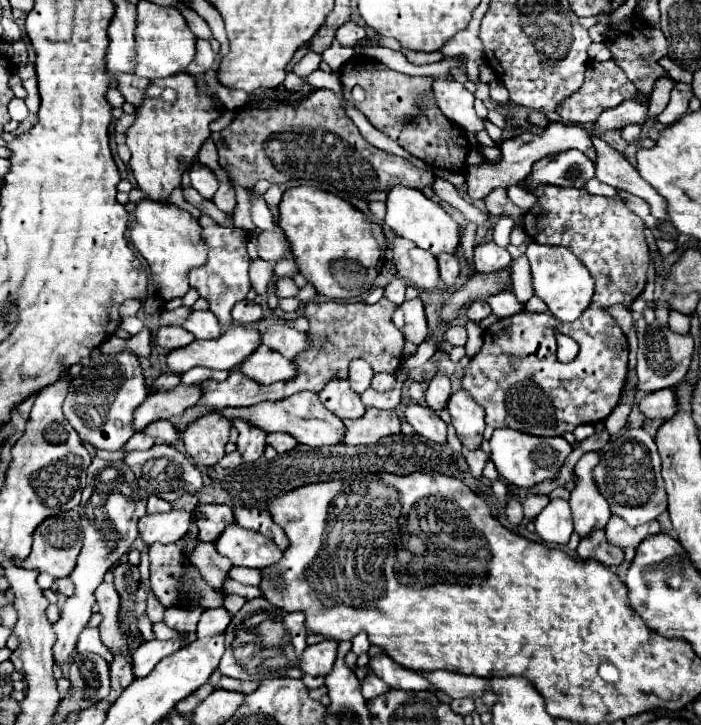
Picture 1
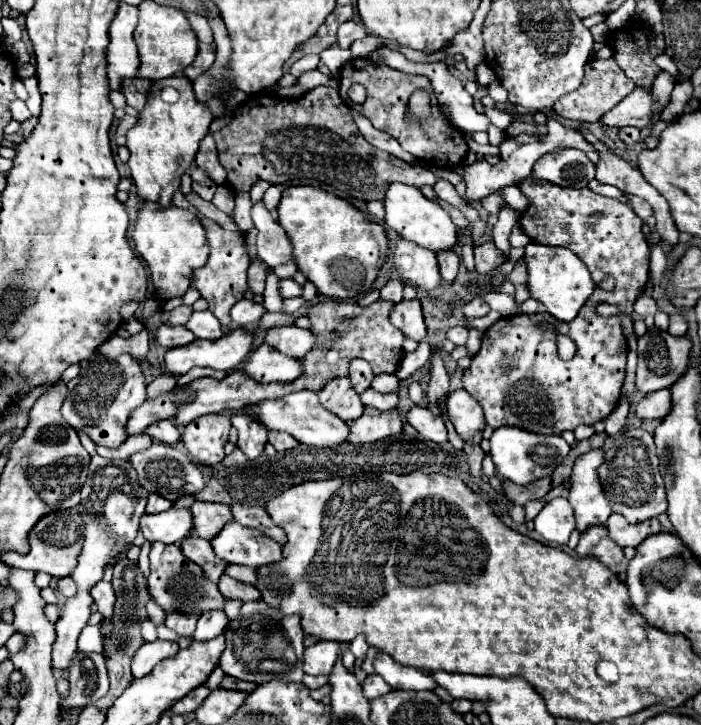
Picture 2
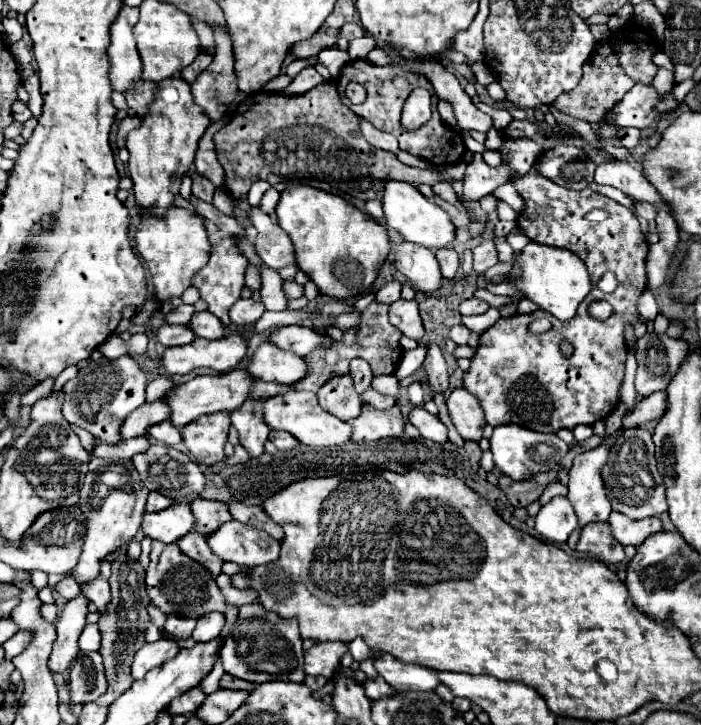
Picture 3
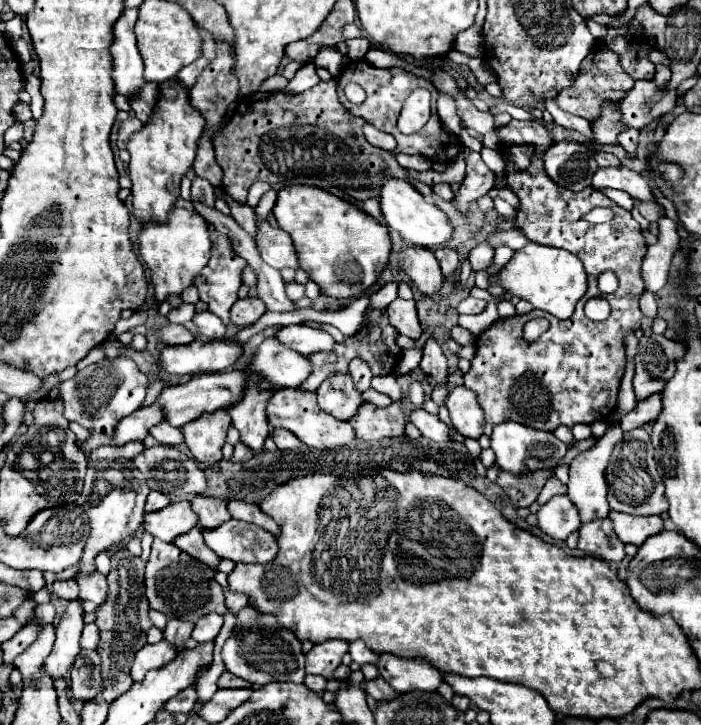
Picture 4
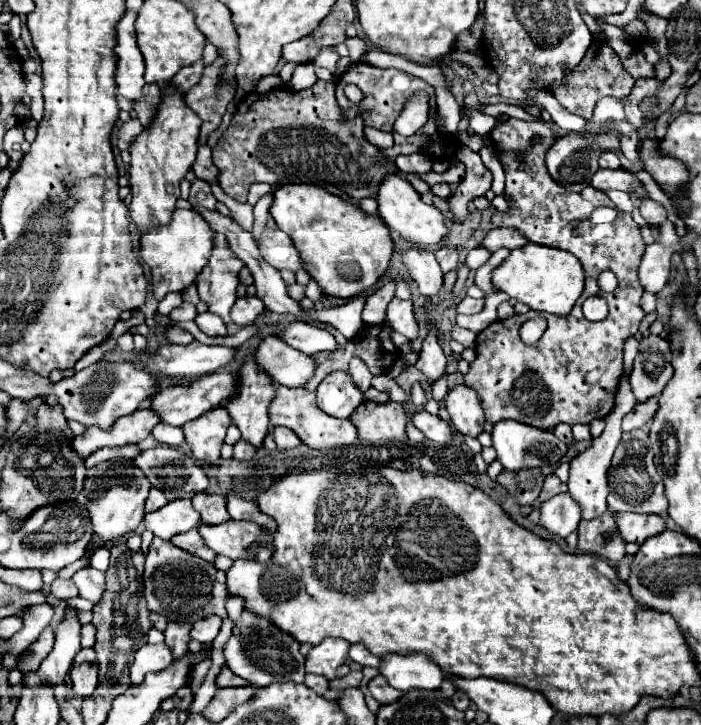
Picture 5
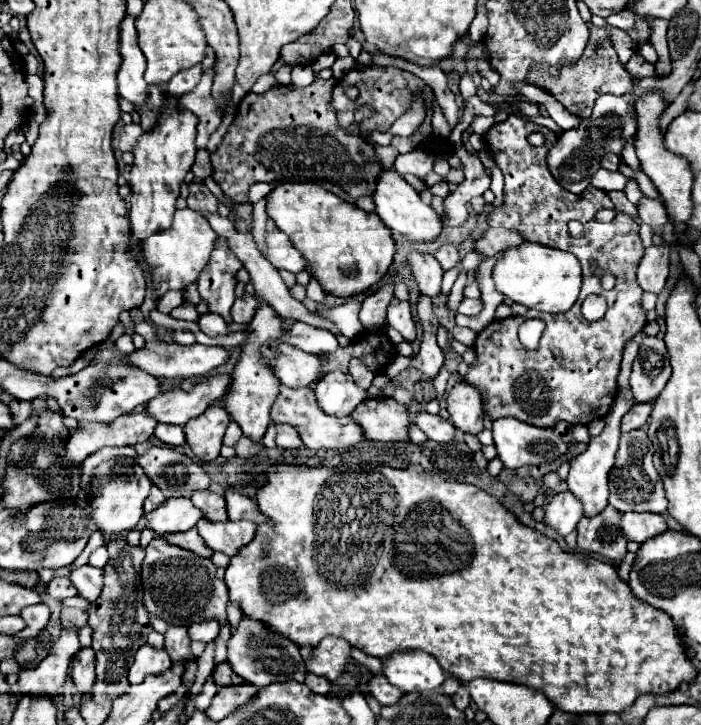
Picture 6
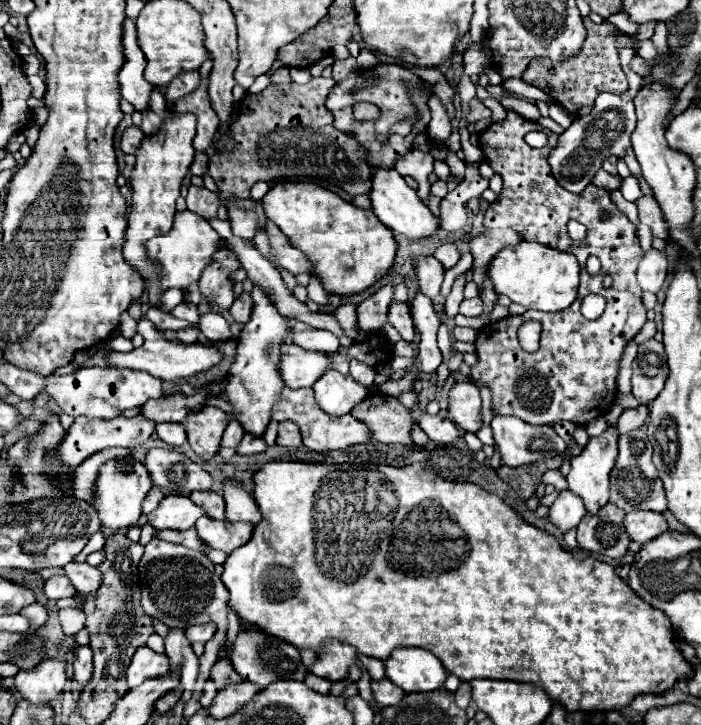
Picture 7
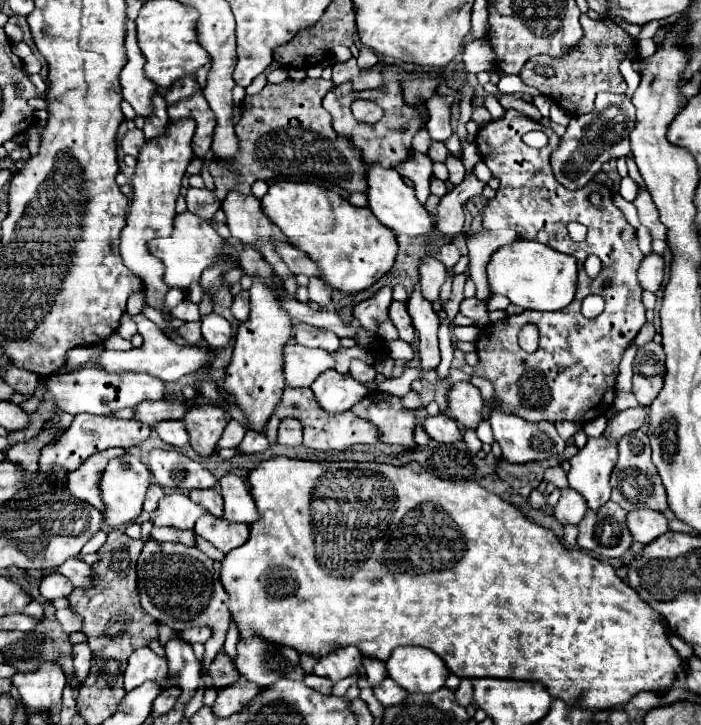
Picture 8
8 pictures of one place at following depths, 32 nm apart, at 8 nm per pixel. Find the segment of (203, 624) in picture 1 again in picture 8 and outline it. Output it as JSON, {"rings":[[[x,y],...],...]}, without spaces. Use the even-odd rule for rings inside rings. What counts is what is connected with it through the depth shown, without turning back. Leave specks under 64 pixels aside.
{"rings":[[[190,628],[190,630],[184,630],[180,632],[180,636],[184,636],[184,640],[188,640],[188,644],[204,644],[210,636],[212,636],[212,630],[210,628]]]}

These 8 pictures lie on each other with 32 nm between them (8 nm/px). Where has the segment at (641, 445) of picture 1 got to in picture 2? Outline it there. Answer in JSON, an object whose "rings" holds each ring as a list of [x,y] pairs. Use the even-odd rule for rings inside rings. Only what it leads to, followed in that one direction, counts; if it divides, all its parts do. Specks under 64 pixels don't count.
{"rings":[[[626,428],[622,434],[612,438],[612,444],[606,446],[606,462],[598,468],[600,482],[604,486],[606,498],[612,504],[612,512],[618,512],[628,518],[628,522],[636,524],[648,518],[654,518],[662,512],[666,512],[666,492],[664,492],[664,480],[658,472],[658,456],[656,456],[656,446],[652,440],[652,434],[642,430],[642,428]]]}

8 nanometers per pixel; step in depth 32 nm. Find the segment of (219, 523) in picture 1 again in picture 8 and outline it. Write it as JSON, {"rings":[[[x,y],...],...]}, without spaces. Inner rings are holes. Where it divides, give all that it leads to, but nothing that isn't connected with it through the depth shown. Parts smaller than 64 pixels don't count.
{"rings":[[[208,488],[208,490],[192,490],[190,494],[188,494],[196,504],[200,504],[200,506],[204,506],[210,514],[214,514],[214,516],[222,516],[222,496],[220,496],[220,492],[216,490],[216,488]]]}

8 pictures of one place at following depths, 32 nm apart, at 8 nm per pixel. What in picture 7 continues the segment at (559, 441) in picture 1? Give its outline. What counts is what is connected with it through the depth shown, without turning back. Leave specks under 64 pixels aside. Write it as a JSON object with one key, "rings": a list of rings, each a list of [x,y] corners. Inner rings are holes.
{"rings":[[[494,414],[490,426],[494,430],[494,440],[496,440],[496,446],[500,448],[502,462],[506,466],[524,466],[524,464],[542,462],[546,458],[562,456],[566,450],[566,442],[556,434],[554,426],[550,424],[534,426],[534,424],[524,424],[524,420],[516,416],[496,416]]]}

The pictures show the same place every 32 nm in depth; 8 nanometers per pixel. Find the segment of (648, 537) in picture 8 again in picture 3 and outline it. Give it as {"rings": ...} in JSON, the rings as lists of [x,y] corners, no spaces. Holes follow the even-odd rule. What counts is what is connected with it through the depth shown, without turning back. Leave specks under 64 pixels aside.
{"rings":[[[612,512],[608,518],[608,524],[612,528],[612,534],[622,546],[640,546],[648,536],[662,530],[660,518],[648,518],[648,520],[628,520],[628,516],[620,516],[620,512]]]}

